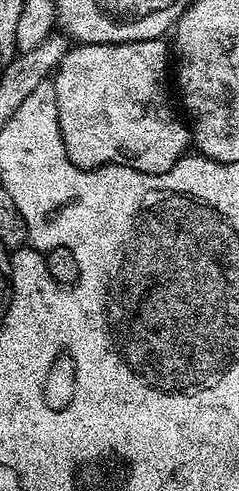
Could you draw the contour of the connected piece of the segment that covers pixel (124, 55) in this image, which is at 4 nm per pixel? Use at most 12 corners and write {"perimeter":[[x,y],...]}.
{"perimeter":[[166,40],[68,48],[53,84],[82,169],[169,173],[190,128]]}

